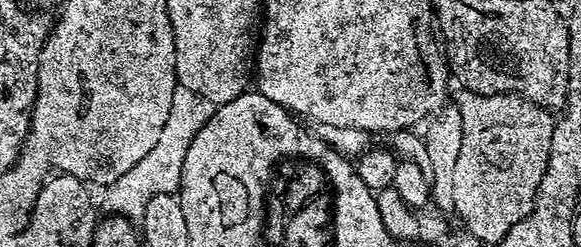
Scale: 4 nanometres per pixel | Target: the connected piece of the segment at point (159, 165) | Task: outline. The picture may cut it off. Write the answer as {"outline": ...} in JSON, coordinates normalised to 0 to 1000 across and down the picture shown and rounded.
{"outline":[[[305,340],[299,356],[289,482],[284,486],[282,526],[275,538],[269,591],[241,660],[232,664],[205,725],[194,729],[194,745],[181,757],[179,785],[184,789],[179,794],[177,818],[184,830],[182,862],[207,866],[227,891],[239,891],[250,858],[250,826],[256,826],[263,794],[301,785],[312,745],[312,684],[317,680],[325,587],[339,551],[339,534],[368,470],[372,441],[372,417]]]}

